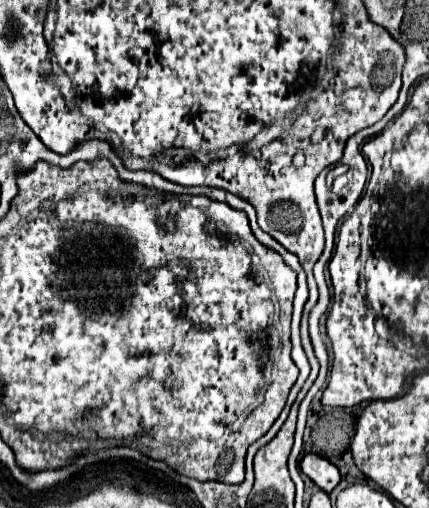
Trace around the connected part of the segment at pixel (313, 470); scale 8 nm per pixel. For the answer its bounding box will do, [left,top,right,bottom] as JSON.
[300,454,340,492]

